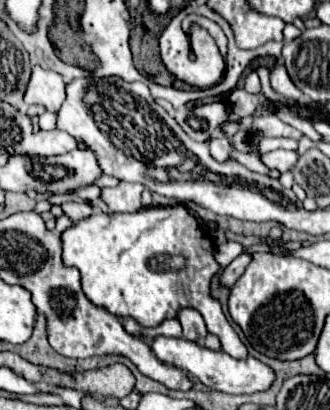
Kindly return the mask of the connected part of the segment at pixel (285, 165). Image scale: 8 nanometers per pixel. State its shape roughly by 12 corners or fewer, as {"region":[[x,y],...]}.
{"region":[[274,150],[262,154],[272,170],[288,172],[298,160],[296,150]]}

